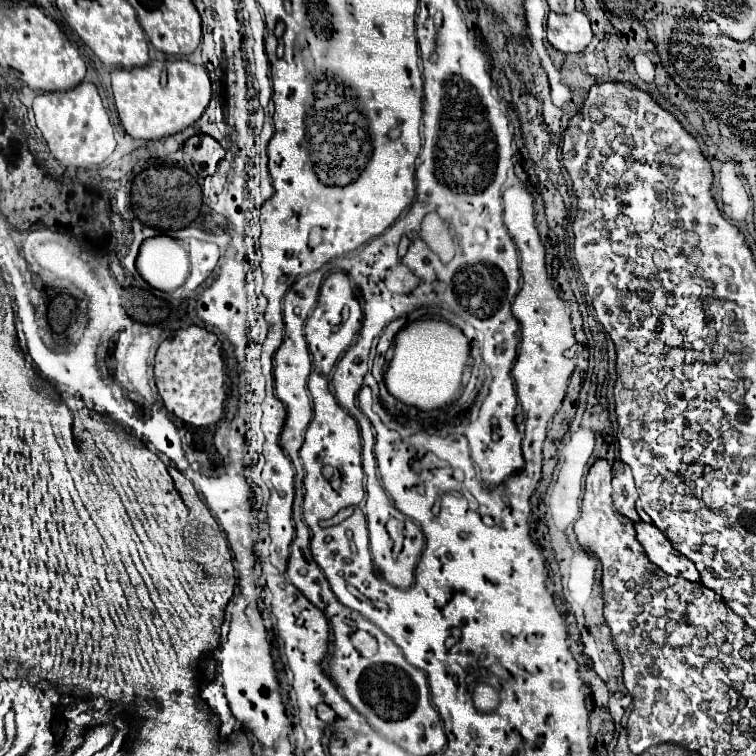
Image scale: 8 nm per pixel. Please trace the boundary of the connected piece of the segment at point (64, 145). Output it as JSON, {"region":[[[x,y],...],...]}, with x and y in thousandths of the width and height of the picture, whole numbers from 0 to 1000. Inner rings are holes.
{"region":[[[108,108],[87,122],[50,124],[45,130],[45,153],[69,206],[82,220],[95,217],[101,222],[119,222],[135,217],[151,201],[151,169],[122,108]]]}

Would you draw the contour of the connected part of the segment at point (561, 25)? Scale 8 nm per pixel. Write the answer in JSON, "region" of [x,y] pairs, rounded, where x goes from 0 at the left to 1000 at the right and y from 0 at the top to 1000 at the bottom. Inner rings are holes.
{"region":[[[759,13],[757,19],[735,19],[728,16],[725,21],[725,56],[746,69],[767,69],[772,66],[783,53],[780,40],[780,24],[772,16]]]}

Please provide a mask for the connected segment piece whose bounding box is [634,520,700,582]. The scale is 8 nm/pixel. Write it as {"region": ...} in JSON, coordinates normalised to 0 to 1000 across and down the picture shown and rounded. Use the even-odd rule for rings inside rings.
{"region":[[[844,688],[839,690],[839,701],[841,701],[841,714],[849,720],[862,746],[868,746],[881,759],[907,765],[913,770],[926,770],[926,759],[918,743],[913,743],[905,733],[894,730],[886,714],[865,693]]]}

